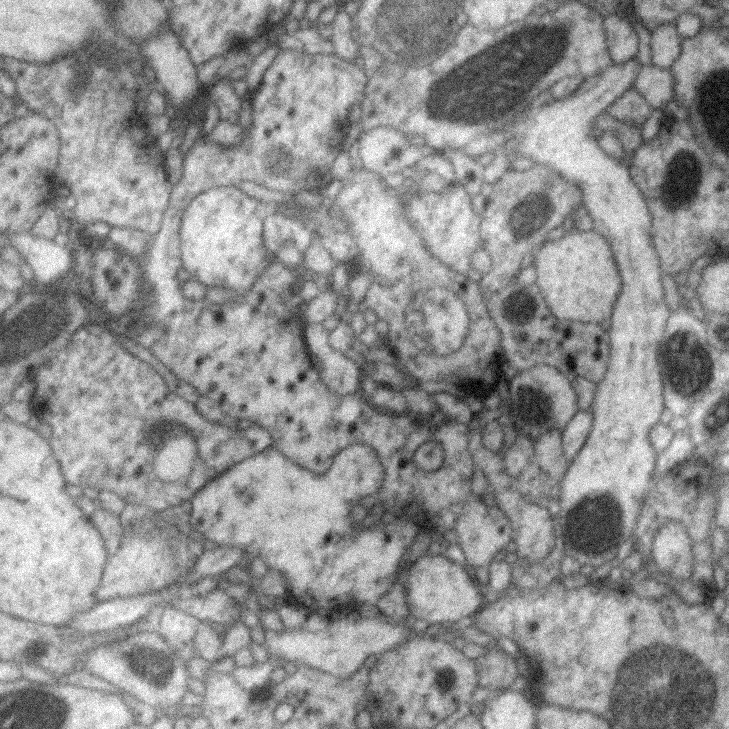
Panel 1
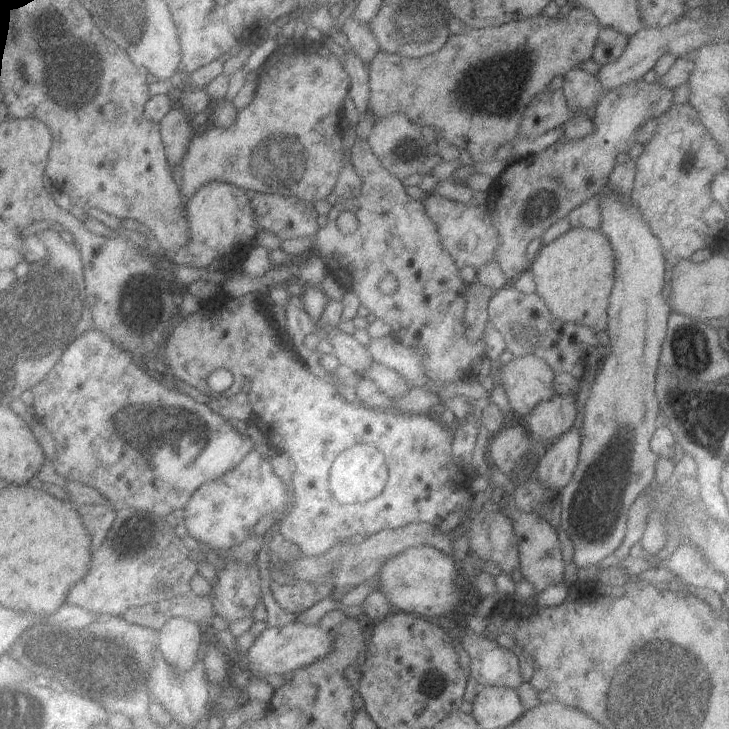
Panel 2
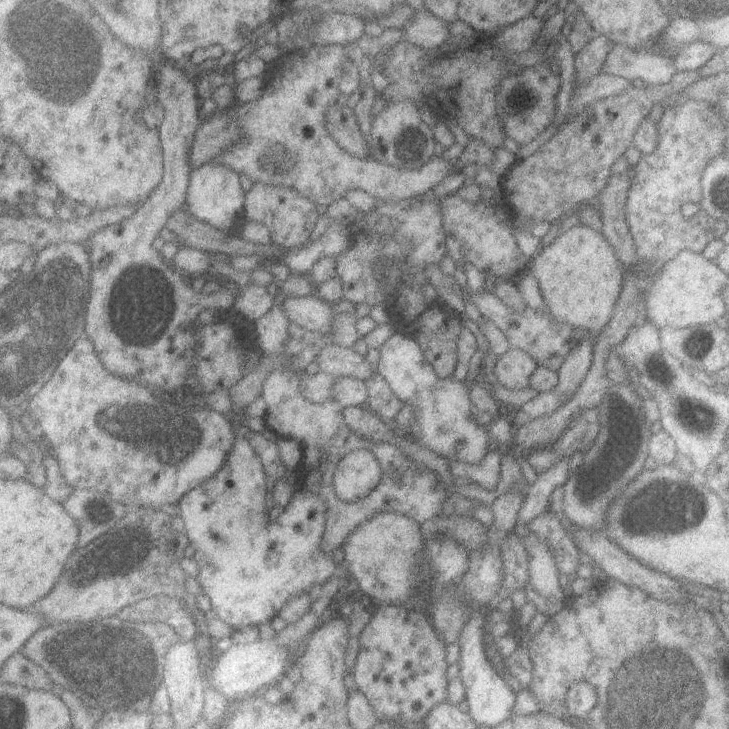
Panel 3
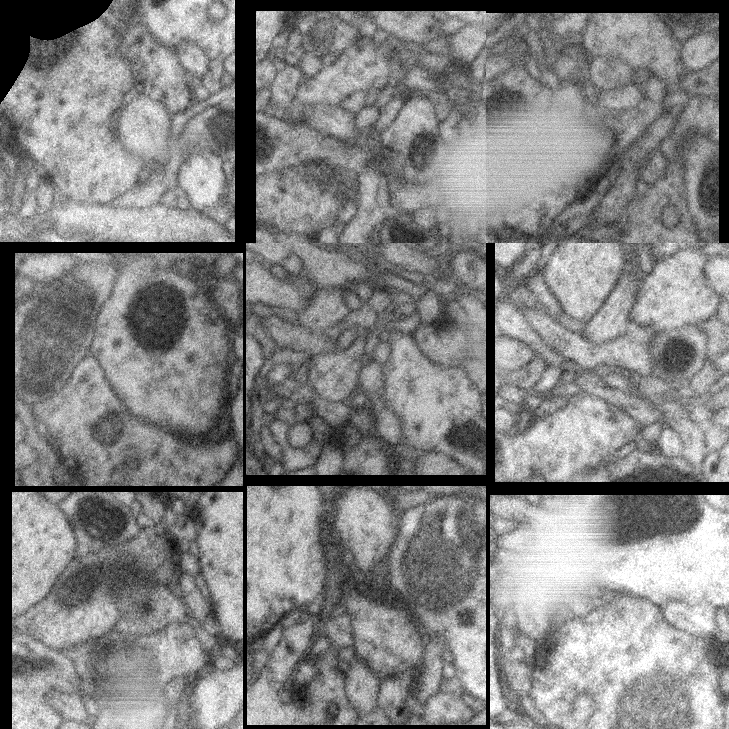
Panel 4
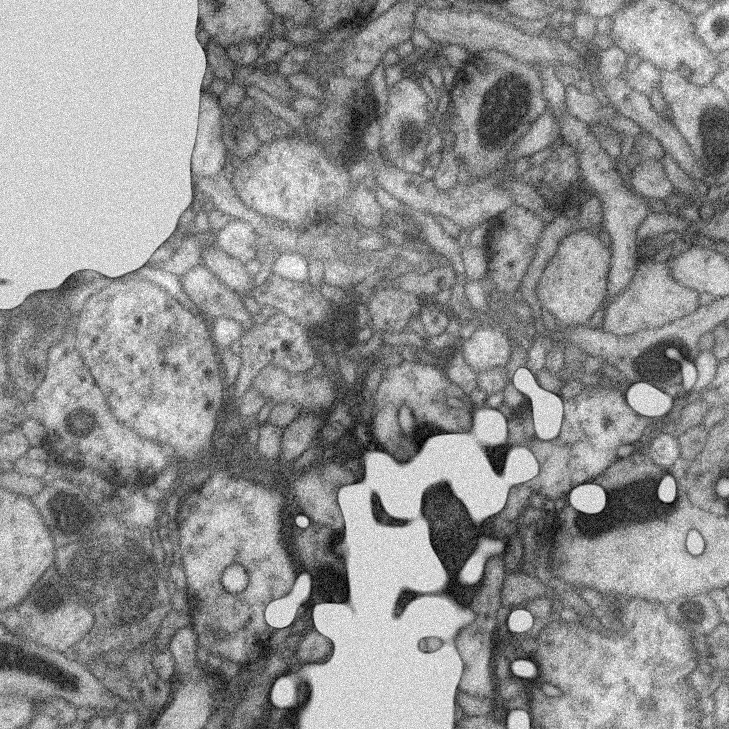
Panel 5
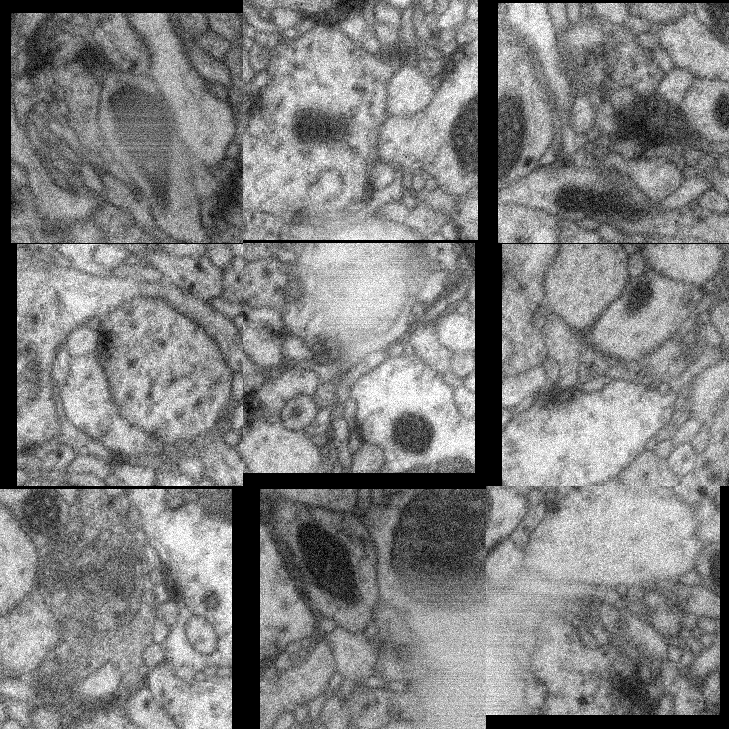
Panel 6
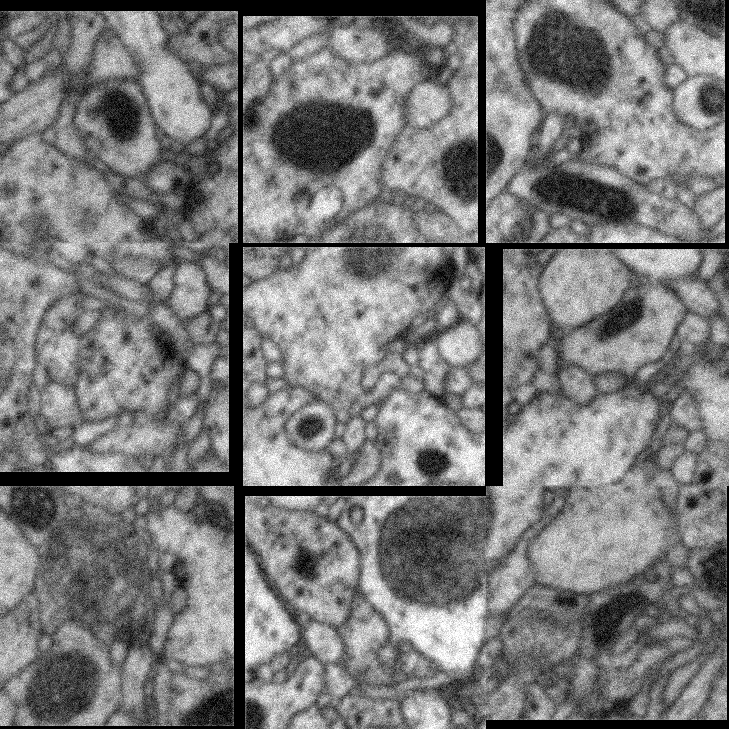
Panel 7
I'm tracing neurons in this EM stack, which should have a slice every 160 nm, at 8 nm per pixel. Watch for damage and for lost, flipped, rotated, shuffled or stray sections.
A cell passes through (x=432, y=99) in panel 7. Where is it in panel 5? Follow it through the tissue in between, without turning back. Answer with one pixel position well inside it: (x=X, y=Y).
(x=405, y=129)

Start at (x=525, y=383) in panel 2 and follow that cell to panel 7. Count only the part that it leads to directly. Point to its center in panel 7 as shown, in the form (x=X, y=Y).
(x=458, y=345)

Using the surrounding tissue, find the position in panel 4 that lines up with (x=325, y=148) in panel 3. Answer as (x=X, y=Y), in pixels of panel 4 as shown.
(x=338, y=159)

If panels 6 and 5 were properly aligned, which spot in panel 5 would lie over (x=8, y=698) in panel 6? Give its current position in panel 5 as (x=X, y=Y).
(x=20, y=695)

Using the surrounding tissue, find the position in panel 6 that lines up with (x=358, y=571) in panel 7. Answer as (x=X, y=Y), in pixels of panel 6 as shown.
(x=372, y=563)

